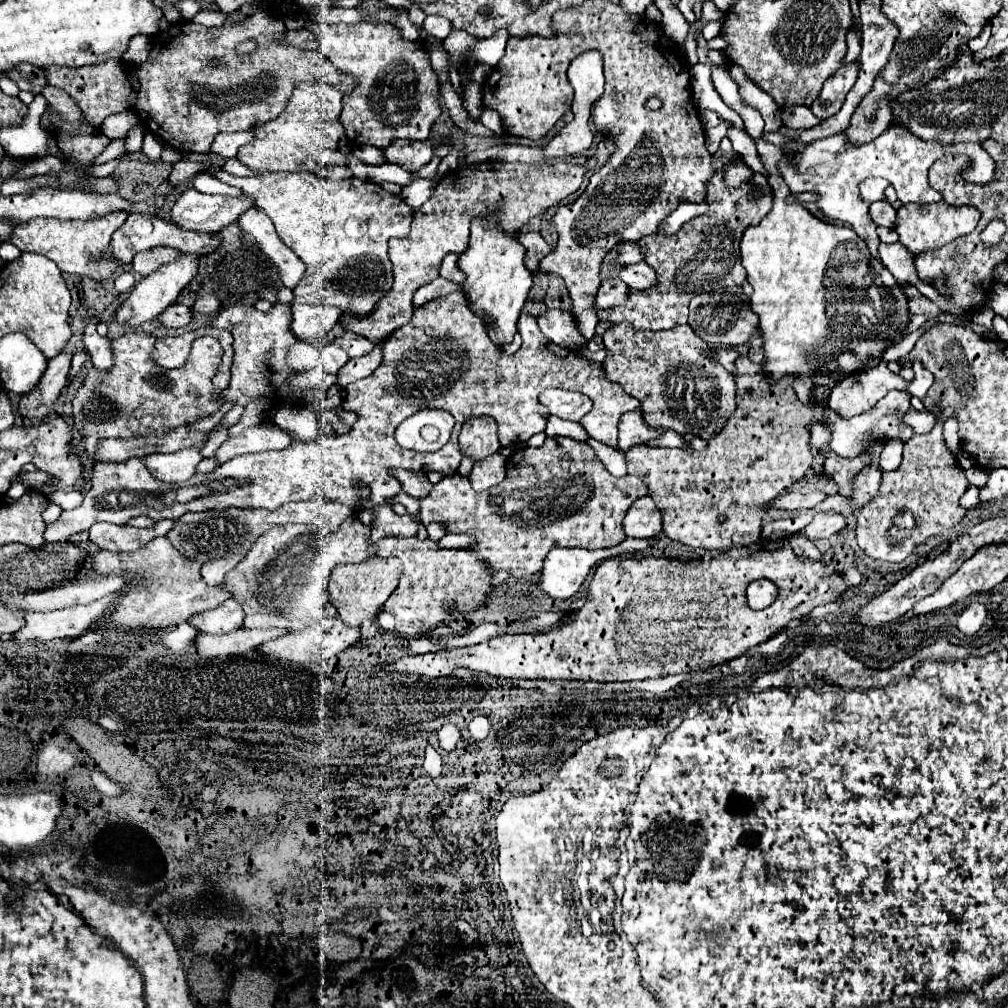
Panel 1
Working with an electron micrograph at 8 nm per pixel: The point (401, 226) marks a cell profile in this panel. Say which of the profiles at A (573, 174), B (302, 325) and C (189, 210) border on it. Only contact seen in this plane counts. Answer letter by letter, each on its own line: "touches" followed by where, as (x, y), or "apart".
A: touches (392, 270)
B: touches (320, 305)
C: touches (250, 196)

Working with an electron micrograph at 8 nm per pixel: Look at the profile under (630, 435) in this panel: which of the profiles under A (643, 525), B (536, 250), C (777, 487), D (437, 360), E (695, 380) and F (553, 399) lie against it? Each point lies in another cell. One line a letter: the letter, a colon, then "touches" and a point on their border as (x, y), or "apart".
A: apart
B: apart
C: touches (634, 445)
D: touches (619, 422)
E: touches (647, 424)
F: apart

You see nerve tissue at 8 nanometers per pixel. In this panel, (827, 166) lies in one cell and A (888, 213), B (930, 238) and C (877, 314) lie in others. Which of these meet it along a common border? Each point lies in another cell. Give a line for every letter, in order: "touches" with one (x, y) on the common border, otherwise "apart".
A: touches (871, 217)
B: touches (922, 203)
C: touches (862, 240)

